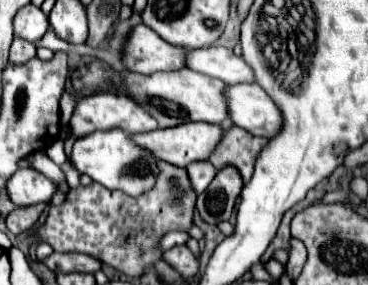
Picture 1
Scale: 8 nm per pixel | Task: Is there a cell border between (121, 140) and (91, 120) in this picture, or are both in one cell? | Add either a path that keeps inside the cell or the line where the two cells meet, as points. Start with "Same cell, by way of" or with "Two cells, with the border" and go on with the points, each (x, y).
Two cells, with the border (71, 154), (73, 145), (78, 138), (90, 135), (95, 131), (120, 127), (134, 136)

